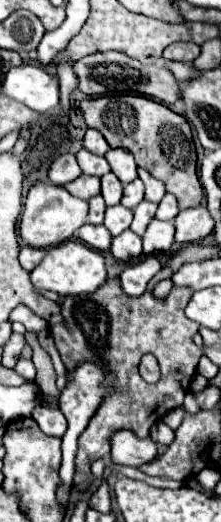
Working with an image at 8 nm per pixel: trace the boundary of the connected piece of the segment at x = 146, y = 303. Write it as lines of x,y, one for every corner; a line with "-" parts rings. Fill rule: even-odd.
107,280
91,296
69,296
61,304
63,322
51,326
49,332
67,372
73,372
83,362
93,362
99,366
107,364
107,370
113,376
113,390
103,396
97,412
77,440
75,486
79,490
87,490
91,484
91,462
109,456
111,436
115,432
131,430
137,438
147,438
149,428
157,420
183,404
197,370
197,362
203,354
193,342
199,324
185,318
183,312
191,294
193,292
189,292
189,288
173,288
165,300
155,300
149,292
133,298
123,294
119,280
-
147,352
151,352
161,366
161,378
155,384
143,382
137,370
141,356

